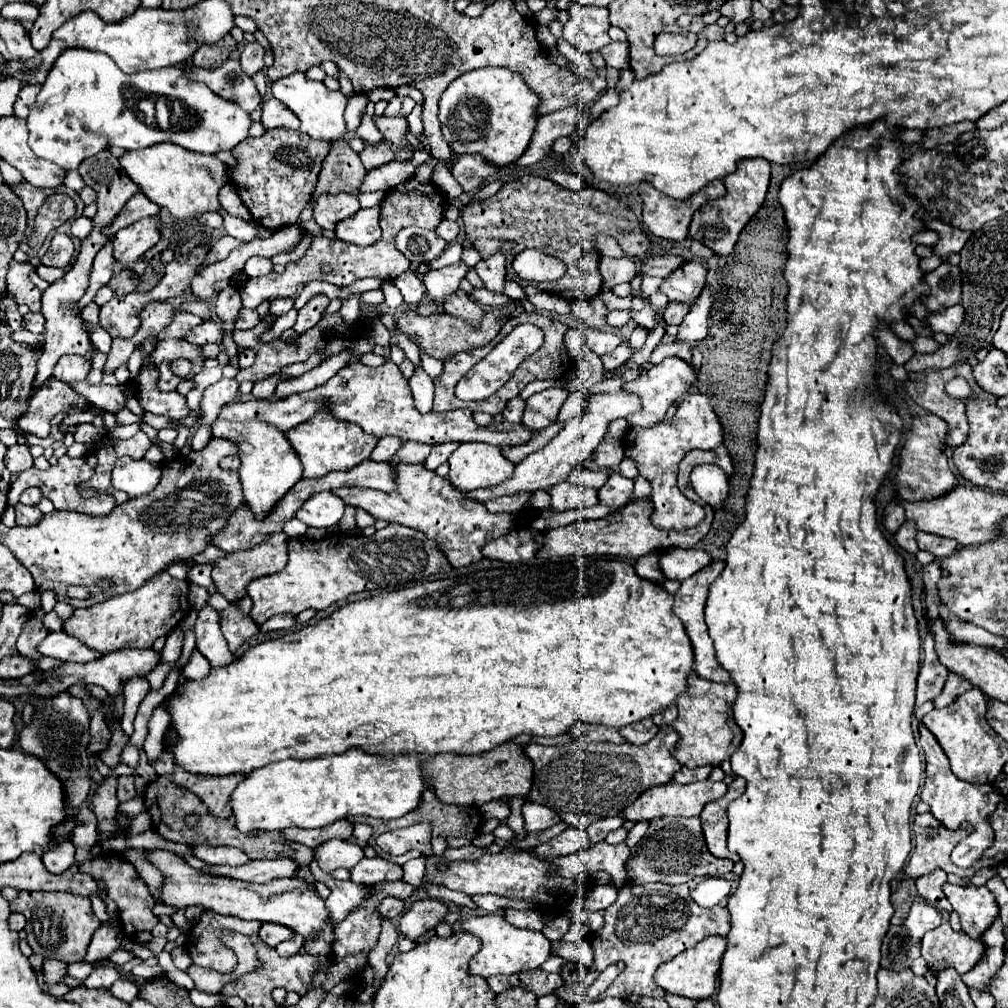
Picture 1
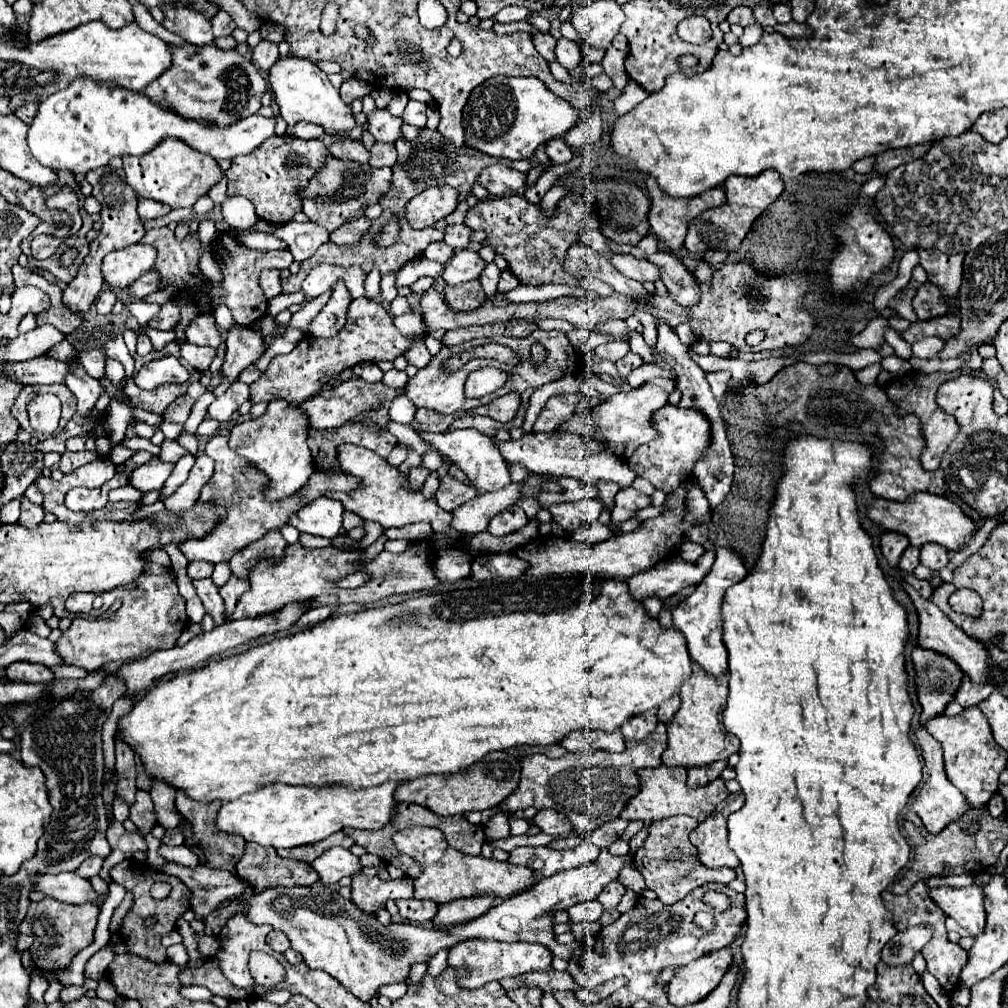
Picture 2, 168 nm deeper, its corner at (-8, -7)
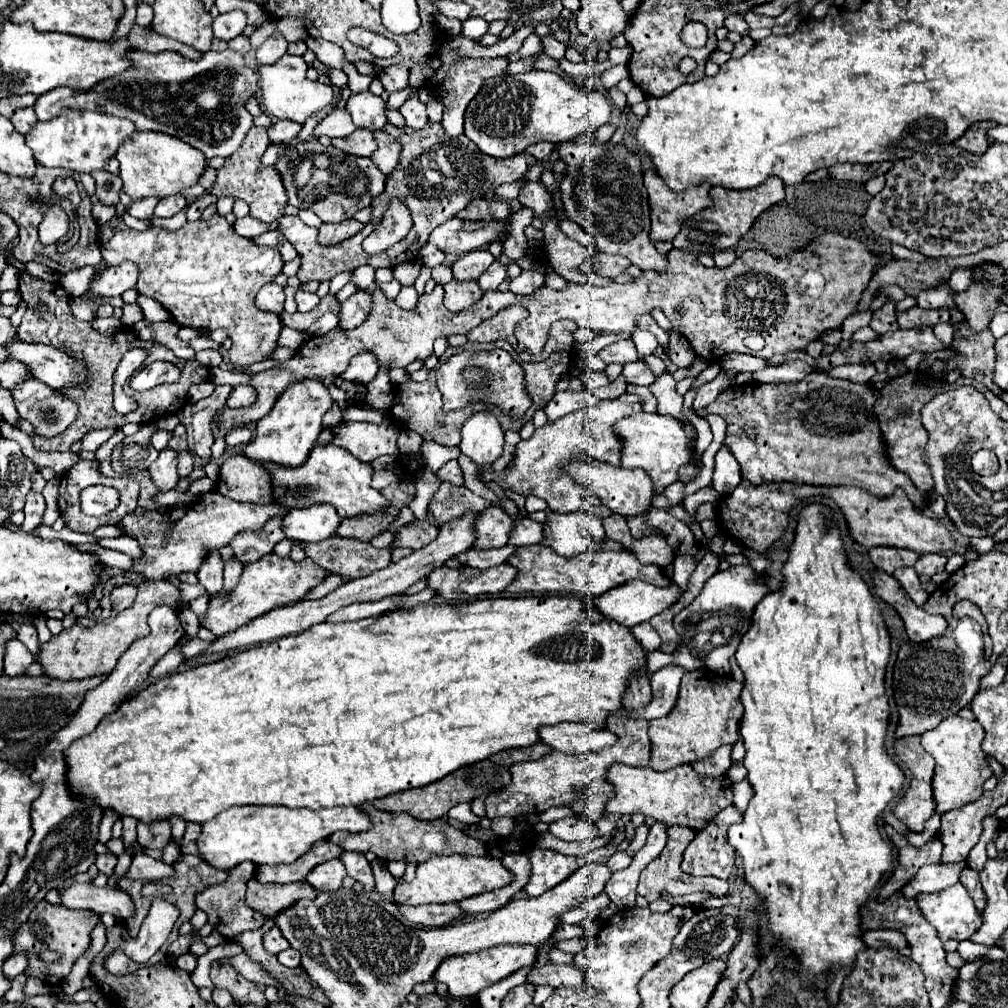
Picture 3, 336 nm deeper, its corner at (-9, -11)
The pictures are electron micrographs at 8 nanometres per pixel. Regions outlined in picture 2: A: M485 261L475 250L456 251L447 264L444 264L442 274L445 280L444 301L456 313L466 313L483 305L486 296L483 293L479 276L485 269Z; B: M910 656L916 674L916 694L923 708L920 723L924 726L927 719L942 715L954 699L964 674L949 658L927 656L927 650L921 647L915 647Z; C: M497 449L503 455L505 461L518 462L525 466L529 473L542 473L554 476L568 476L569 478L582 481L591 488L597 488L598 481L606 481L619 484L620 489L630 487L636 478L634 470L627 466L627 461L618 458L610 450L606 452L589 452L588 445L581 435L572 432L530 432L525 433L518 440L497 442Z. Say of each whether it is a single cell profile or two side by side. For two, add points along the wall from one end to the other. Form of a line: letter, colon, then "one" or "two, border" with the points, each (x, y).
A: two, border (477, 279), (461, 282), (446, 285)
B: one
C: one

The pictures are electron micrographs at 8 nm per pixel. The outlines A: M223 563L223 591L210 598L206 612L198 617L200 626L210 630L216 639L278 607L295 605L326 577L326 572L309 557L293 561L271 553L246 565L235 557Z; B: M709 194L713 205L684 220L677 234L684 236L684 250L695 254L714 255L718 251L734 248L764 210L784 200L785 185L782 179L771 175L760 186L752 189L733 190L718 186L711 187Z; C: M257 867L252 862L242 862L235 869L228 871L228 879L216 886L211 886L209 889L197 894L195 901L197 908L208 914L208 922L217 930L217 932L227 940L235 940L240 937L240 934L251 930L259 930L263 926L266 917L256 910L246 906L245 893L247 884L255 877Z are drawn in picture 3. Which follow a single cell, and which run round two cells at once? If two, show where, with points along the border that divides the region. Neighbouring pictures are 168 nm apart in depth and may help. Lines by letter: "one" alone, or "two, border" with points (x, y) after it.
A: two, border (243, 565), (235, 586), (227, 592), (222, 591)
B: one
C: one

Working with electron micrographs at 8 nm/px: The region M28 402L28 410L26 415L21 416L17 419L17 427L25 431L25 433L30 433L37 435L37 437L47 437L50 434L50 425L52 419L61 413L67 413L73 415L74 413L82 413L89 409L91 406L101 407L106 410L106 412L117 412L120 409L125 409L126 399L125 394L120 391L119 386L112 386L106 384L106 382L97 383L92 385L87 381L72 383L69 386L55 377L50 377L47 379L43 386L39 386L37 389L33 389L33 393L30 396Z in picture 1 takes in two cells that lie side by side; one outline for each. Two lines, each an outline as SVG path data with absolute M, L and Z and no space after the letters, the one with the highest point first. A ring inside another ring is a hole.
M55 377L47 379L43 386L33 389L28 402L26 415L17 419L17 427L37 437L47 437L50 434L52 419L61 413L73 415L82 413L91 406L87 399L78 395L72 387Z
M84 380L72 383L70 387L87 399L90 406L101 407L106 412L114 413L126 407L125 394L120 391L119 386L108 385L106 382L92 385Z

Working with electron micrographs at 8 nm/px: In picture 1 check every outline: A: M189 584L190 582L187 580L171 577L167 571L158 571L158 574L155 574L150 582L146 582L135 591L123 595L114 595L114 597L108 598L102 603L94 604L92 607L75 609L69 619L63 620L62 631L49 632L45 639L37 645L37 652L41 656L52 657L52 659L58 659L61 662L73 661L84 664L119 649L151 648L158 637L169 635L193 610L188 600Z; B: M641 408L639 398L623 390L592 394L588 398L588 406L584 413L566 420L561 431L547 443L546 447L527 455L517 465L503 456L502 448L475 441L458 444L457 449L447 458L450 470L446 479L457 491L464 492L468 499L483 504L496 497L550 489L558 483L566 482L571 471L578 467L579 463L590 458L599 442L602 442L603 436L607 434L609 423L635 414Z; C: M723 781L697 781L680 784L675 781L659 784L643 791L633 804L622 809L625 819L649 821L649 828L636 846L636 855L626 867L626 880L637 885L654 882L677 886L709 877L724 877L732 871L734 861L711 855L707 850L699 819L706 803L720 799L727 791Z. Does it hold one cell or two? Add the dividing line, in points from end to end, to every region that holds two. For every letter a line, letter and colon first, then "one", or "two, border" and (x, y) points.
A: two, border (62, 631), (98, 652), (101, 656)
B: two, border (515, 465), (510, 476), (504, 481), (496, 485), (466, 490), (464, 492)
C: two, border (698, 816), (667, 815), (652, 818), (649, 821)

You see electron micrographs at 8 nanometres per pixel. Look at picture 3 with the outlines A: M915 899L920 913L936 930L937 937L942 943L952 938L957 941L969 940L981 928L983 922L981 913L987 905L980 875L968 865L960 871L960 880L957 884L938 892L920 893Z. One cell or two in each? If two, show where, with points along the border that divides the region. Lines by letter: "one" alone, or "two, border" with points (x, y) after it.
A: two, border (959, 881), (970, 897), (980, 913)

